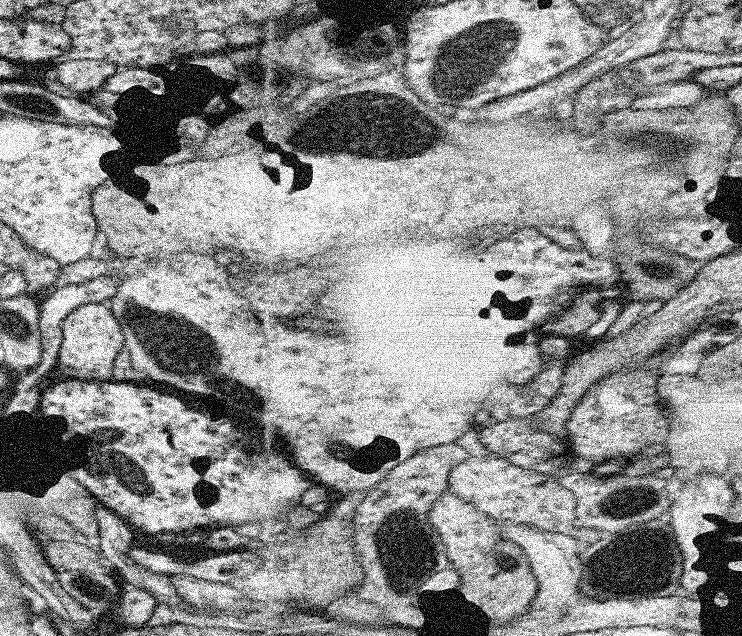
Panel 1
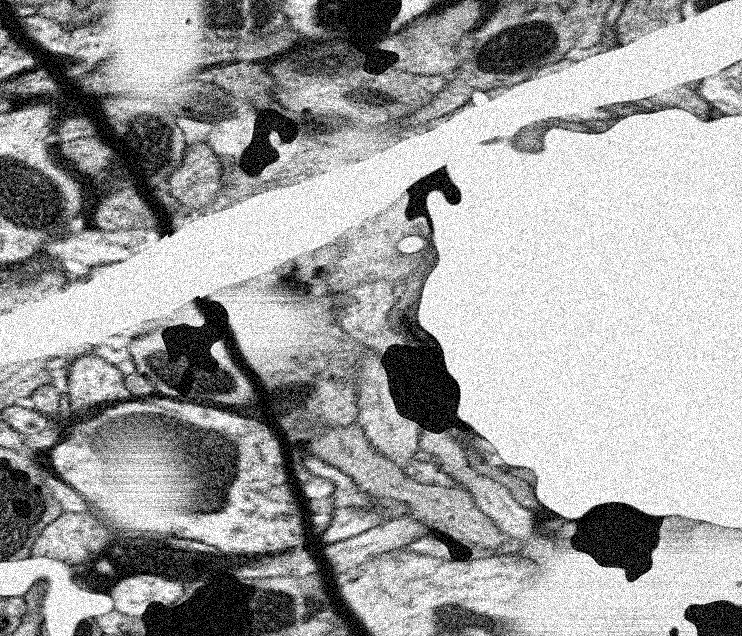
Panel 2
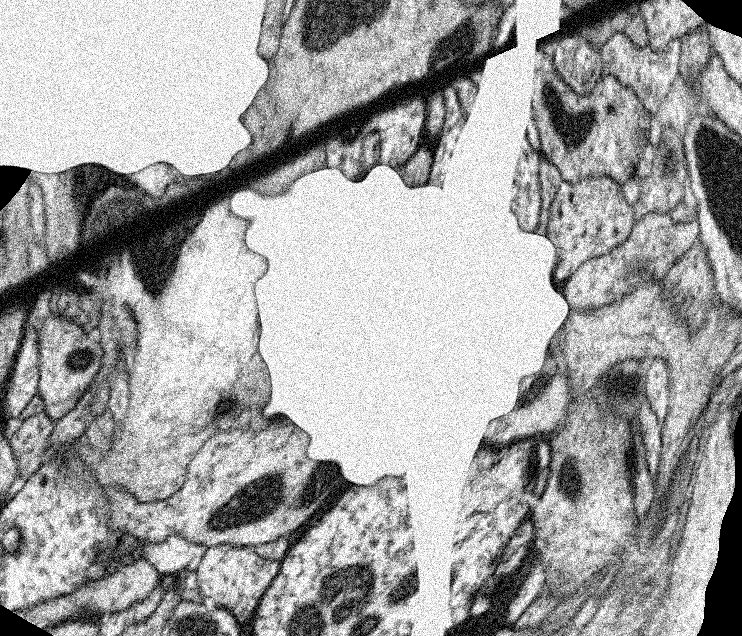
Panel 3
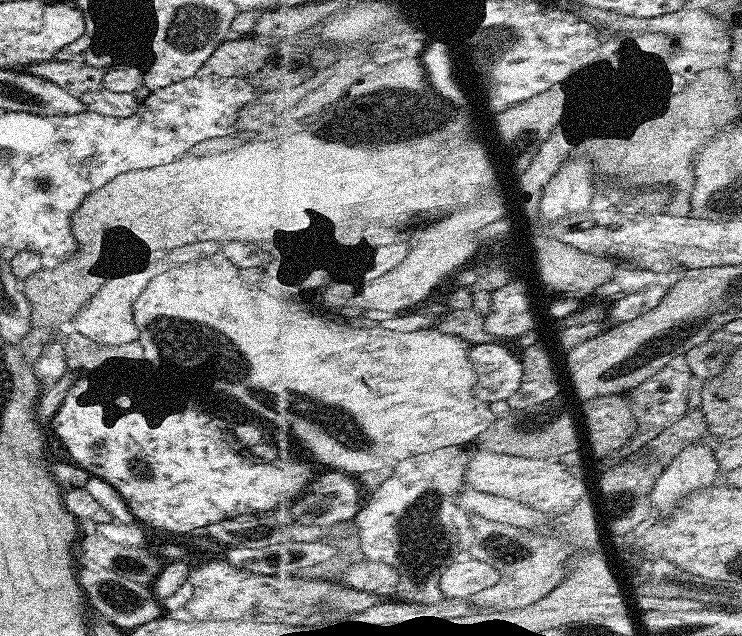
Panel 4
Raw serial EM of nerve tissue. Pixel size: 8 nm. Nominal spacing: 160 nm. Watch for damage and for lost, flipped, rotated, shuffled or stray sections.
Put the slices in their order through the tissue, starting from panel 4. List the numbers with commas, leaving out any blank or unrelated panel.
4, 1, 3, 2

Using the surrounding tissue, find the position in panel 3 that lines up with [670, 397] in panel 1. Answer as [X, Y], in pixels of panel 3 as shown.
[580, 65]

